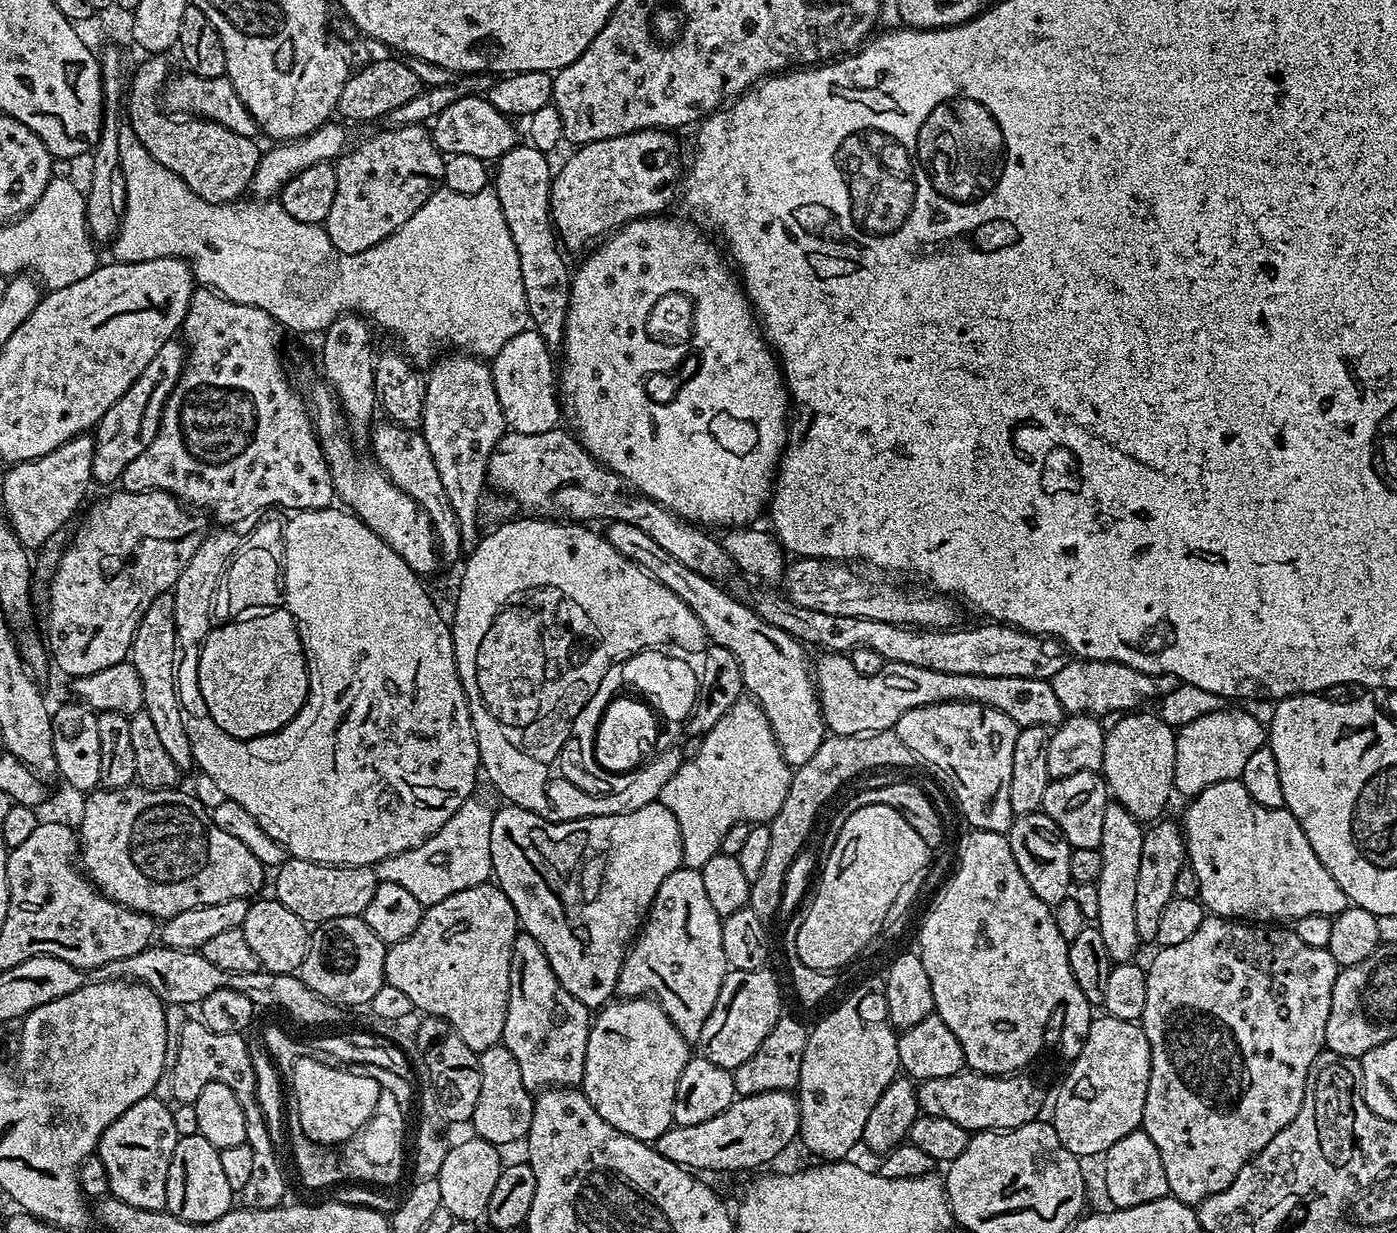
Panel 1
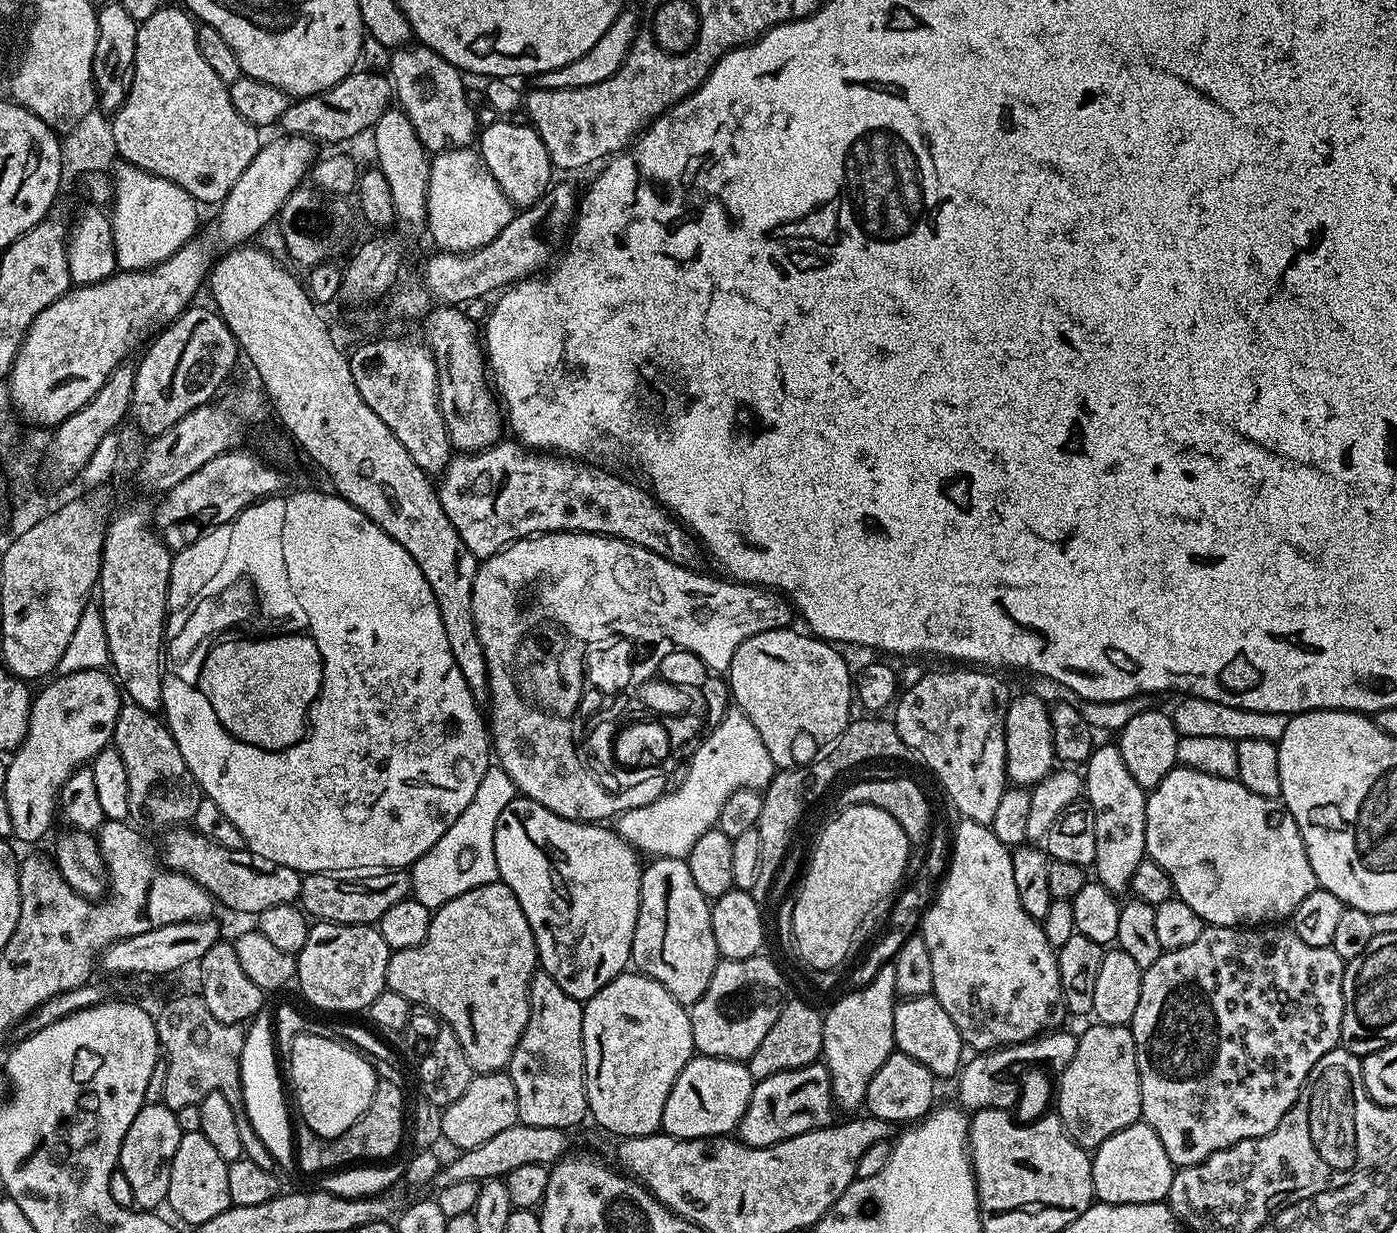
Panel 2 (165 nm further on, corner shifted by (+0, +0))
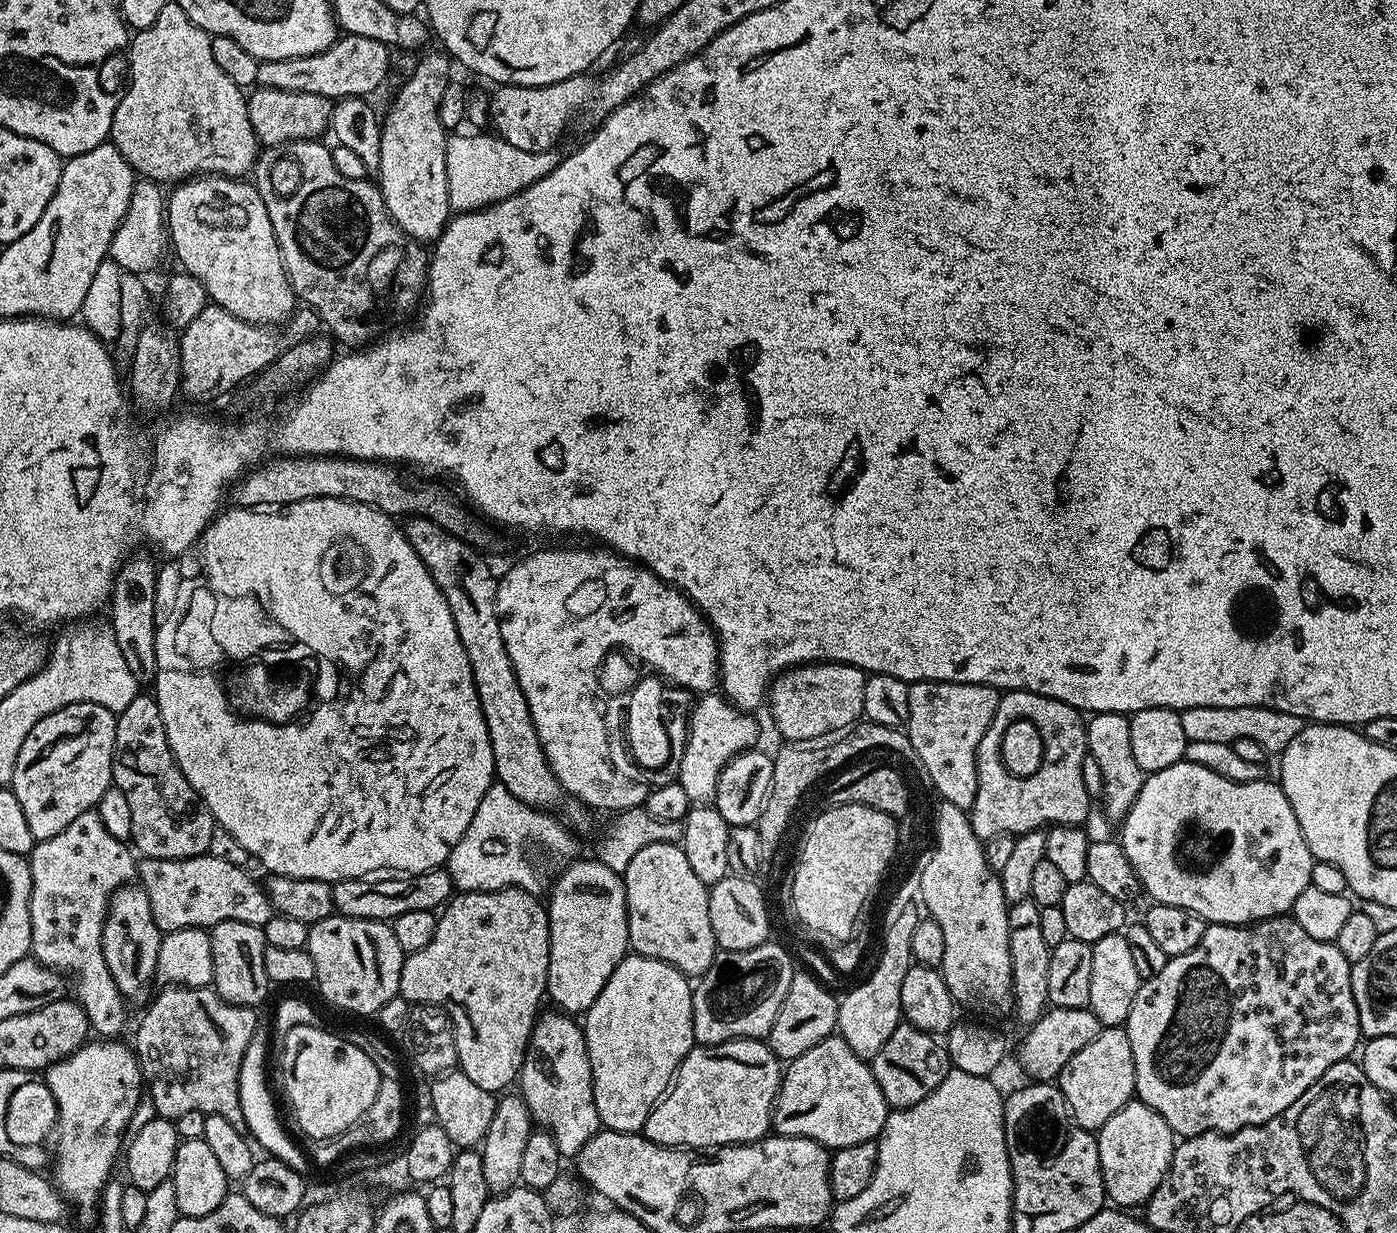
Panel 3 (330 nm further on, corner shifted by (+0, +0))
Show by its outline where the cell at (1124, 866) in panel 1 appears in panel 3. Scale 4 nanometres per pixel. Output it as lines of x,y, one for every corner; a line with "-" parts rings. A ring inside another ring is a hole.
1098,712
1087,721
1088,754
1098,762
1104,779
1104,812
1115,822
1123,821
1130,806
1138,798
1146,779
1146,773
1134,758
1134,749
1130,746
1130,719
1123,712

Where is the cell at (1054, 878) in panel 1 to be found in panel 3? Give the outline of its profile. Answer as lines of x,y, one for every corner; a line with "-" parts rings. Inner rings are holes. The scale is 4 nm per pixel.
1031,898
1020,901
1008,909
1008,937
1010,938
1010,958
1012,959
1012,998
1014,1001
1015,1019
1020,1019
1024,1026
1031,1026
1039,1016
1044,1015
1048,1004
1046,990
1046,973
1050,971
1051,948
1042,938
1042,930
1038,927
1040,908

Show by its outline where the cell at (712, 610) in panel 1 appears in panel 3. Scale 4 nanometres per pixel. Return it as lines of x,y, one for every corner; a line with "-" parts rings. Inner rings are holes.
817,662
801,664
781,672
772,682
770,689
770,704
772,700
772,720
778,731
788,742
816,742
819,736
831,737
840,734
849,726
855,725
861,719
864,711
864,682
866,673
862,668
852,664
837,664
835,662

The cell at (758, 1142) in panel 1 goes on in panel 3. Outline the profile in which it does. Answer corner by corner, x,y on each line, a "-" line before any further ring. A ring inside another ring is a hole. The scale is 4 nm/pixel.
833,1034
818,1042
818,1046
810,1046
806,1054
794,1058
783,1069
780,1089
776,1095
776,1102
772,1105
772,1128
775,1135
810,1138
829,1150
835,1150
846,1146
858,1146
858,1142
876,1140
884,1128
889,1111
882,1088
878,1086
872,1073
871,1063
858,1058
858,1054
854,1054
854,1050
846,1046
840,1035

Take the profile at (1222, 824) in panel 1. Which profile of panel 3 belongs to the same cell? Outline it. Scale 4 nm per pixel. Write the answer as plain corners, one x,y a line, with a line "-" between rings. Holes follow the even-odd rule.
1186,759
1179,760
1175,768
1167,768
1166,770
1158,770
1151,773
1145,779
1142,790
1134,802
1134,806
1130,806
1128,815
1124,817
1119,825
1119,828
1121,828
1120,836
1118,835
1118,843
1130,858
1130,866
1134,866
1136,876
1140,880
1141,889
1145,893
1148,891
1155,903
1182,906
1186,910
1198,914
1205,922
1244,926
1249,922
1270,920
1281,914
1291,913
1296,896
1302,894
1302,890
1311,885
1313,858
1310,850
1304,847
1304,839
1296,826
1294,810
1288,807
1288,799
1286,794
1281,792
1279,783
1264,783
1233,784
1231,780
1216,776
1214,770
1195,767

